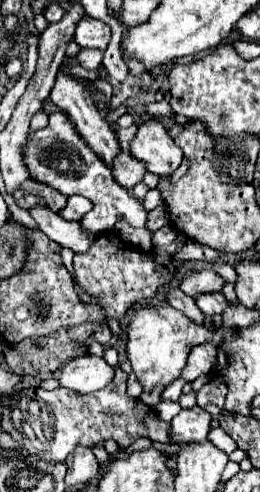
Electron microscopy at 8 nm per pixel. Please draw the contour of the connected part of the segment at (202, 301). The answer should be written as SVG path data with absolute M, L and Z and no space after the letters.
M208 293L208 295L200 295L196 299L196 305L202 309L204 315L212 317L212 315L222 315L224 309L228 307L228 301L222 293Z

